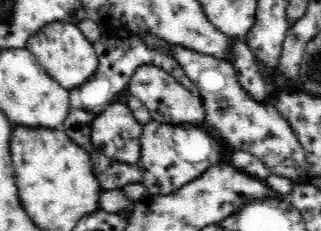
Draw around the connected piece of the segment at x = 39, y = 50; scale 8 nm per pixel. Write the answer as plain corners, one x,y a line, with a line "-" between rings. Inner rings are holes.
63,20
52,21
33,32
27,38
26,48
36,56
47,74
67,90
76,89
86,83
93,76
99,62
91,41
83,36
76,24

